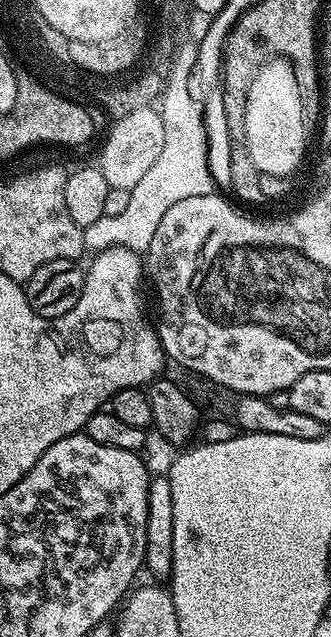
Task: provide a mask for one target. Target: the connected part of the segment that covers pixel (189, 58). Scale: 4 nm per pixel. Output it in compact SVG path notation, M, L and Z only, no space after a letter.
M184 44L179 50L173 51L160 107L165 124L162 154L130 191L130 203L123 214L105 215L98 222L84 228L84 246L89 253L95 254L107 248L128 248L131 252L147 253L154 238L154 230L158 230L158 222L162 222L170 206L175 206L185 198L213 195L214 185L210 166L207 165L207 136L203 126L203 111L189 93L189 79L196 49L195 45Z

